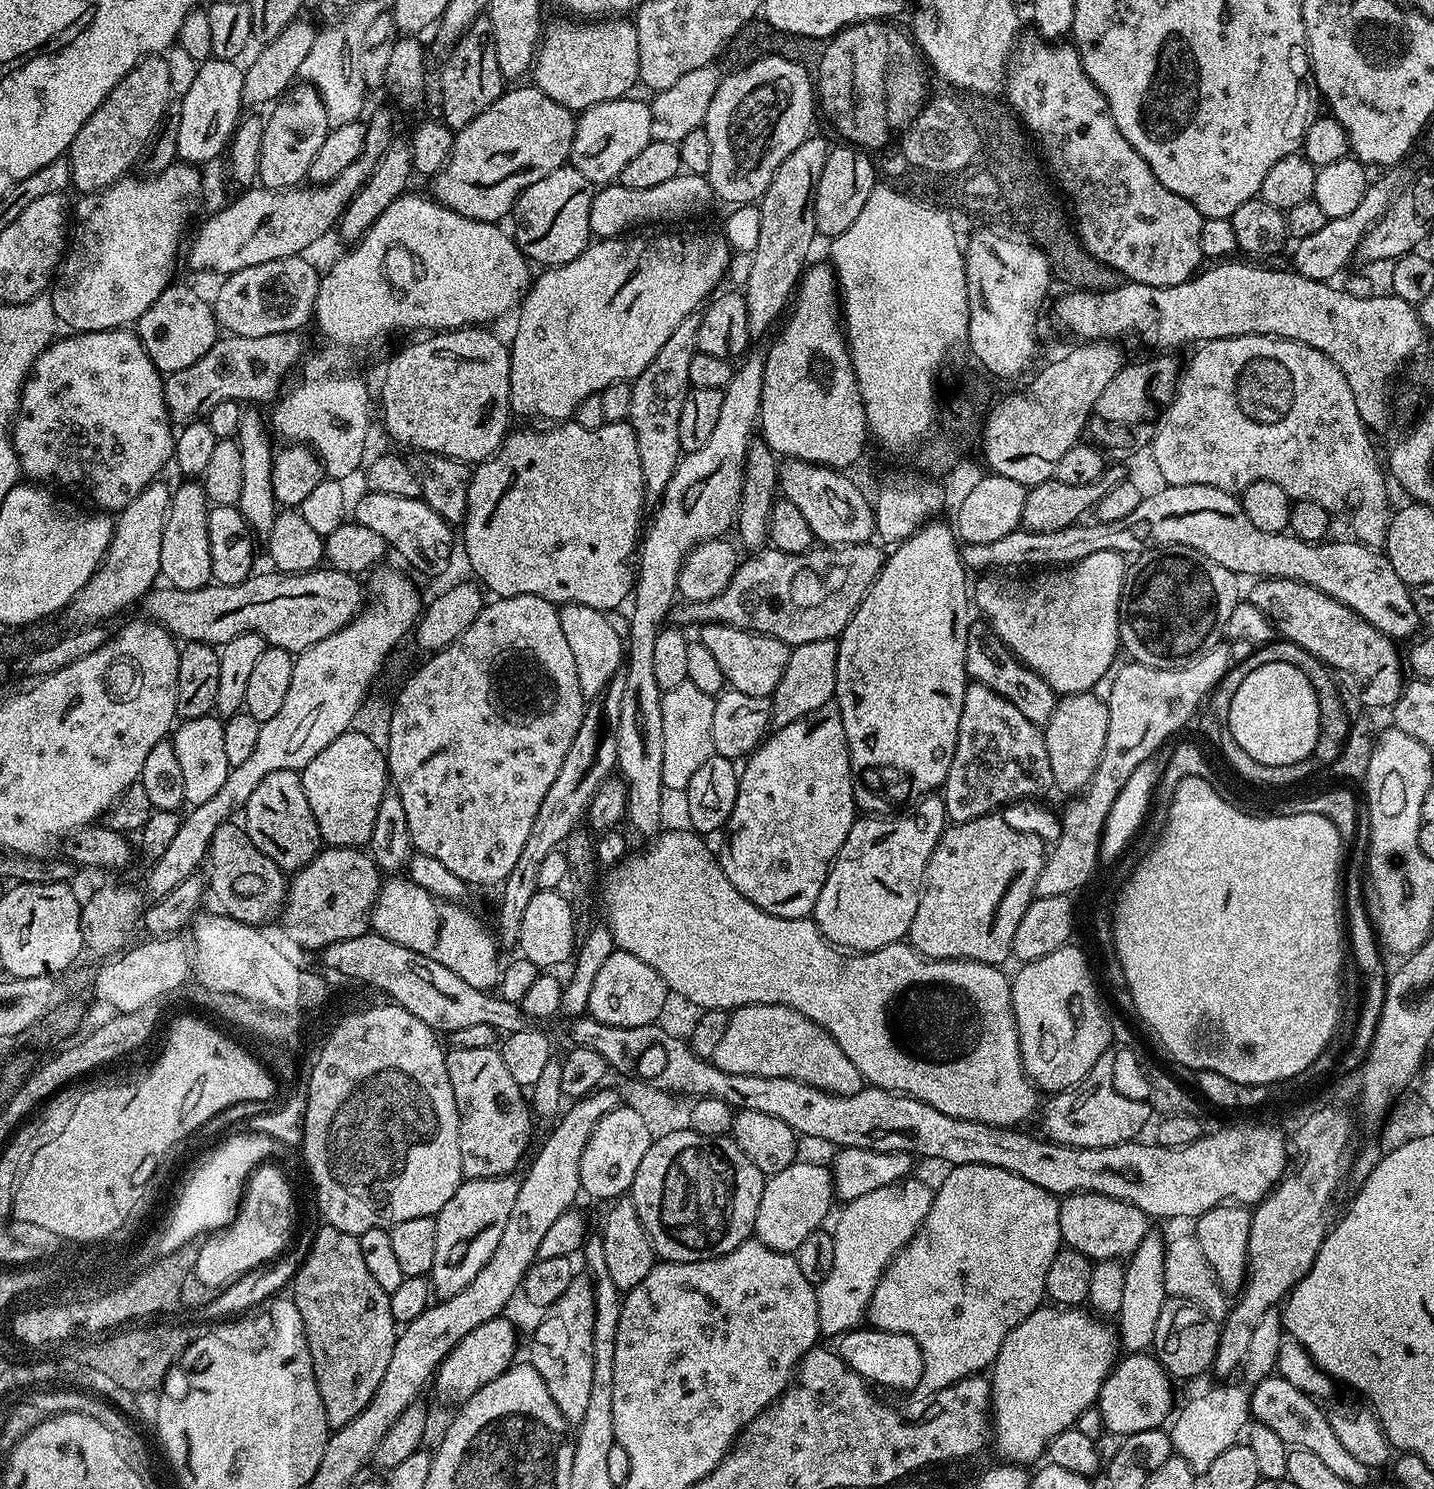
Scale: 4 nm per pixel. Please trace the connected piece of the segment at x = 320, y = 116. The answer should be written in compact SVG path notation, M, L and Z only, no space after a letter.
M296 82L271 105L270 111L272 111L272 117L264 120L259 183L265 188L295 188L303 181L300 180L303 176L307 177L311 173L318 149L321 148L322 142L326 142L326 134L330 131L326 118L326 106L322 102L320 92L313 84Z

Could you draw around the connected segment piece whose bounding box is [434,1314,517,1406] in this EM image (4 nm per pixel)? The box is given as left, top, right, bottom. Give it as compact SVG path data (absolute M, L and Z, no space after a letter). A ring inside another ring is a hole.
M504 1314L495 1316L490 1322L482 1322L482 1326L470 1330L470 1334L466 1334L466 1338L462 1338L456 1349L440 1363L434 1376L434 1385L437 1394L446 1403L453 1406L463 1404L478 1390L482 1390L482 1386L512 1367L517 1359L516 1328L506 1317Z

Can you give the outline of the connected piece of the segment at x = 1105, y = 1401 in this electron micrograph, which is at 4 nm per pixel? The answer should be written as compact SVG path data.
M1134 1352L1117 1359L1112 1373L1102 1382L1102 1390L1098 1394L1094 1405L1100 1414L1100 1420L1104 1423L1104 1432L1113 1432L1116 1438L1123 1438L1130 1434L1142 1434L1142 1430L1154 1430L1161 1427L1164 1419L1171 1417L1174 1412L1172 1408L1172 1384L1173 1377L1169 1376L1160 1363L1156 1361L1155 1355L1148 1352Z

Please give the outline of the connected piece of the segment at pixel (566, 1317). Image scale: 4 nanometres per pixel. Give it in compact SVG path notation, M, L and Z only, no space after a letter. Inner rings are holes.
M578 1274L562 1290L558 1302L554 1302L543 1313L544 1321L536 1328L532 1336L532 1356L530 1362L538 1374L542 1374L542 1382L546 1382L546 1390L550 1390L550 1398L554 1406L564 1415L569 1425L579 1425L586 1414L586 1405L590 1403L590 1386L594 1382L594 1290L593 1281L587 1275Z

